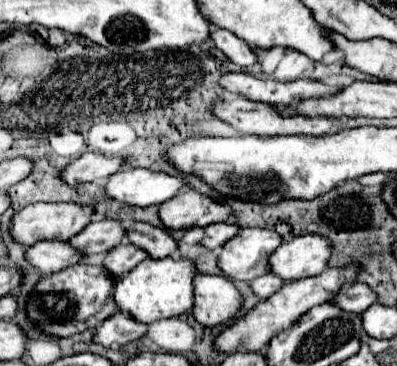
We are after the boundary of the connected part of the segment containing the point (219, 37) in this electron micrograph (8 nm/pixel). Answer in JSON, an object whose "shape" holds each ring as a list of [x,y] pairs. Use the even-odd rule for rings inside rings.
{"shape":[[[216,29],[212,35],[212,41],[238,67],[250,67],[258,61],[254,49],[242,43],[242,39],[238,39],[236,35],[230,35],[230,31],[226,29]]]}

